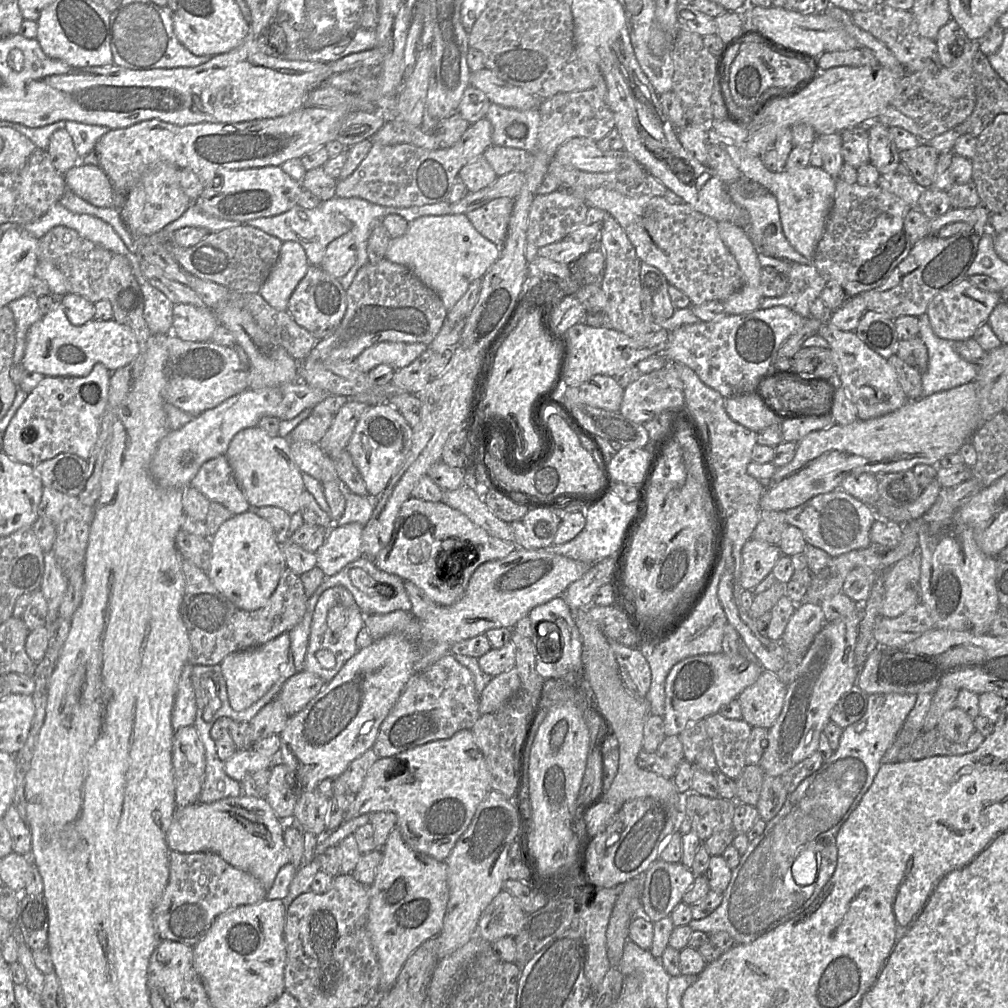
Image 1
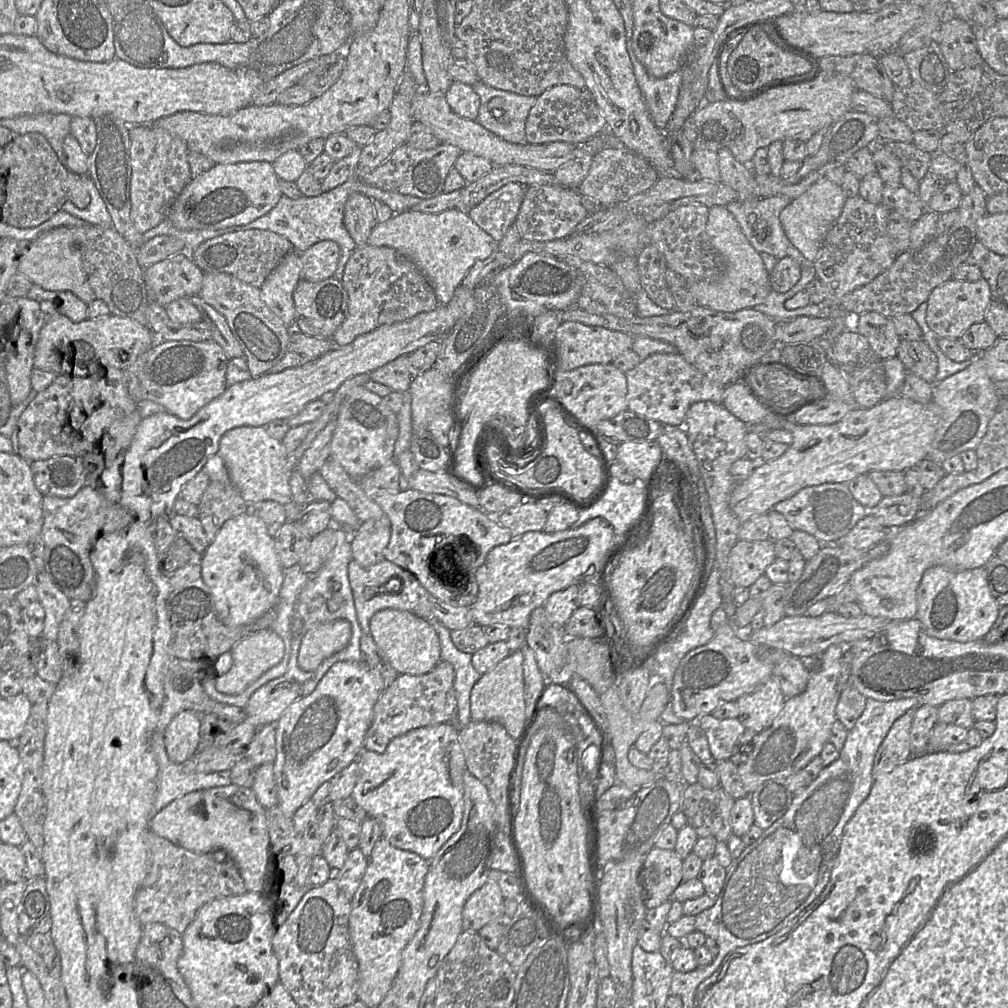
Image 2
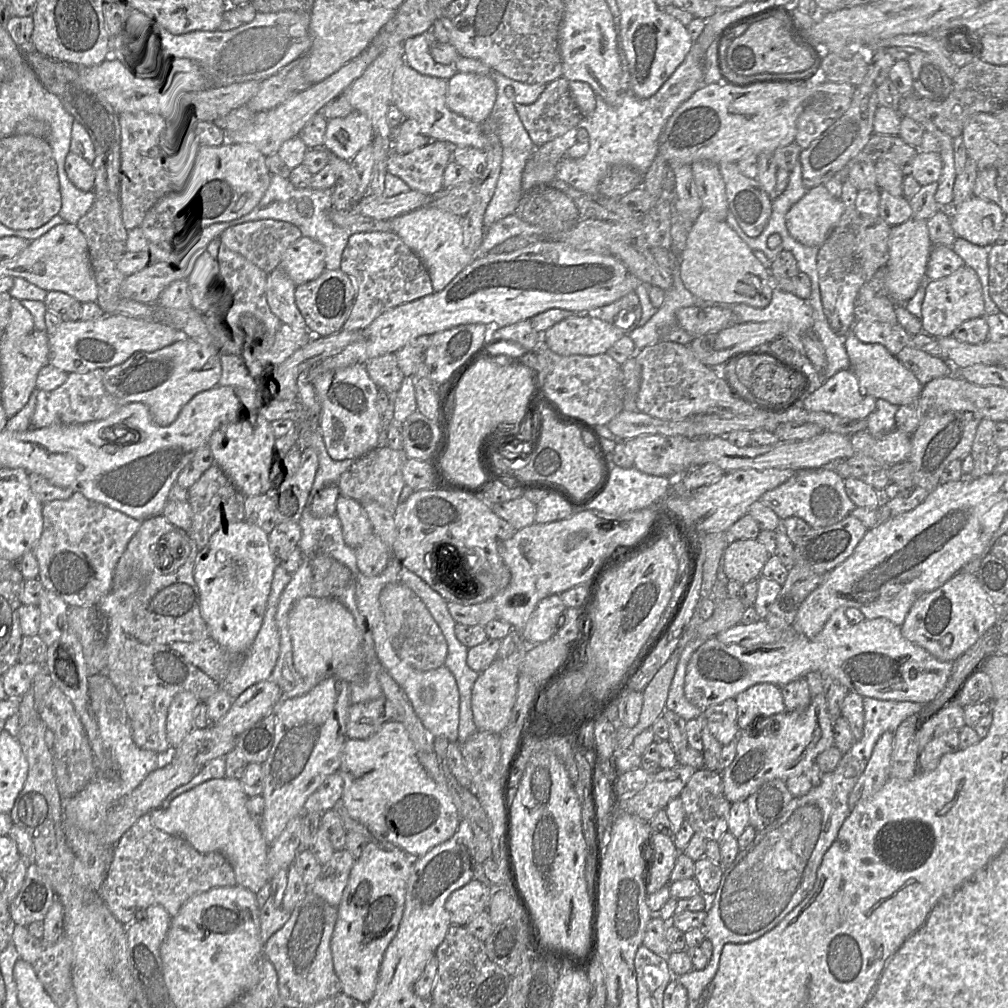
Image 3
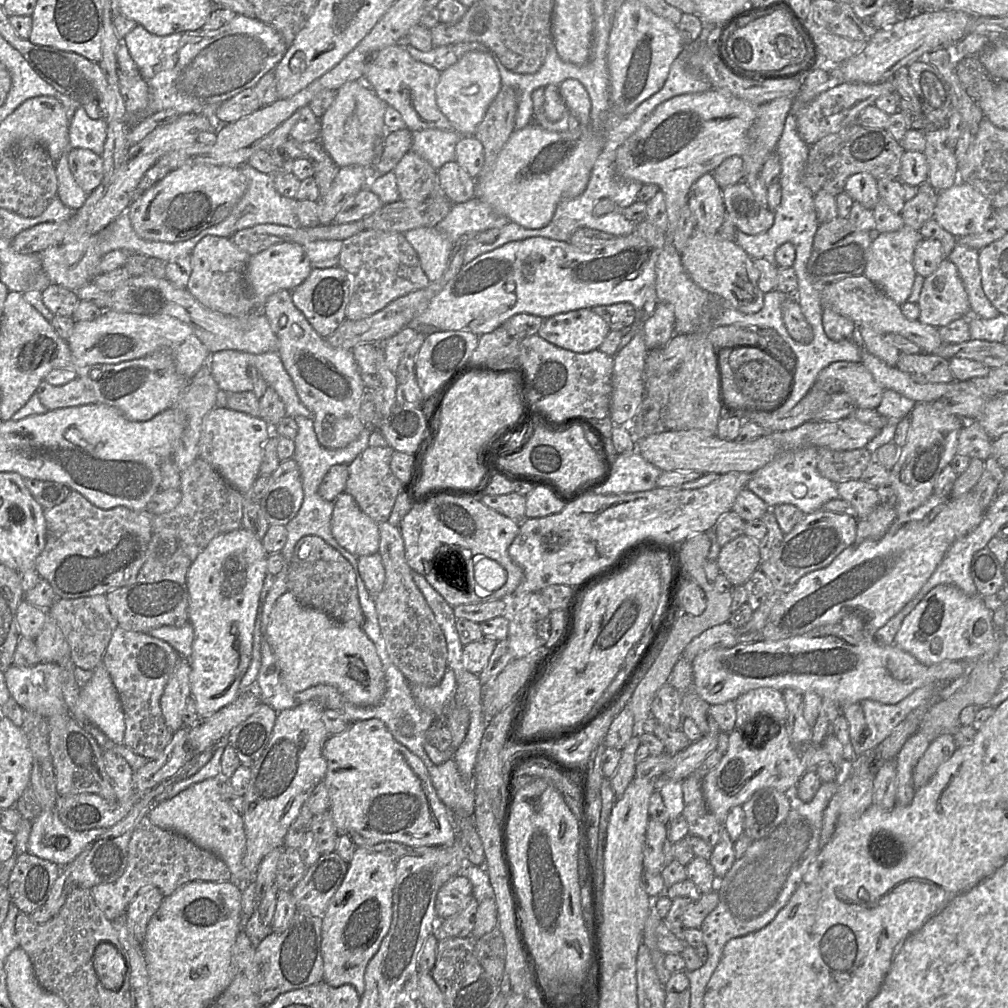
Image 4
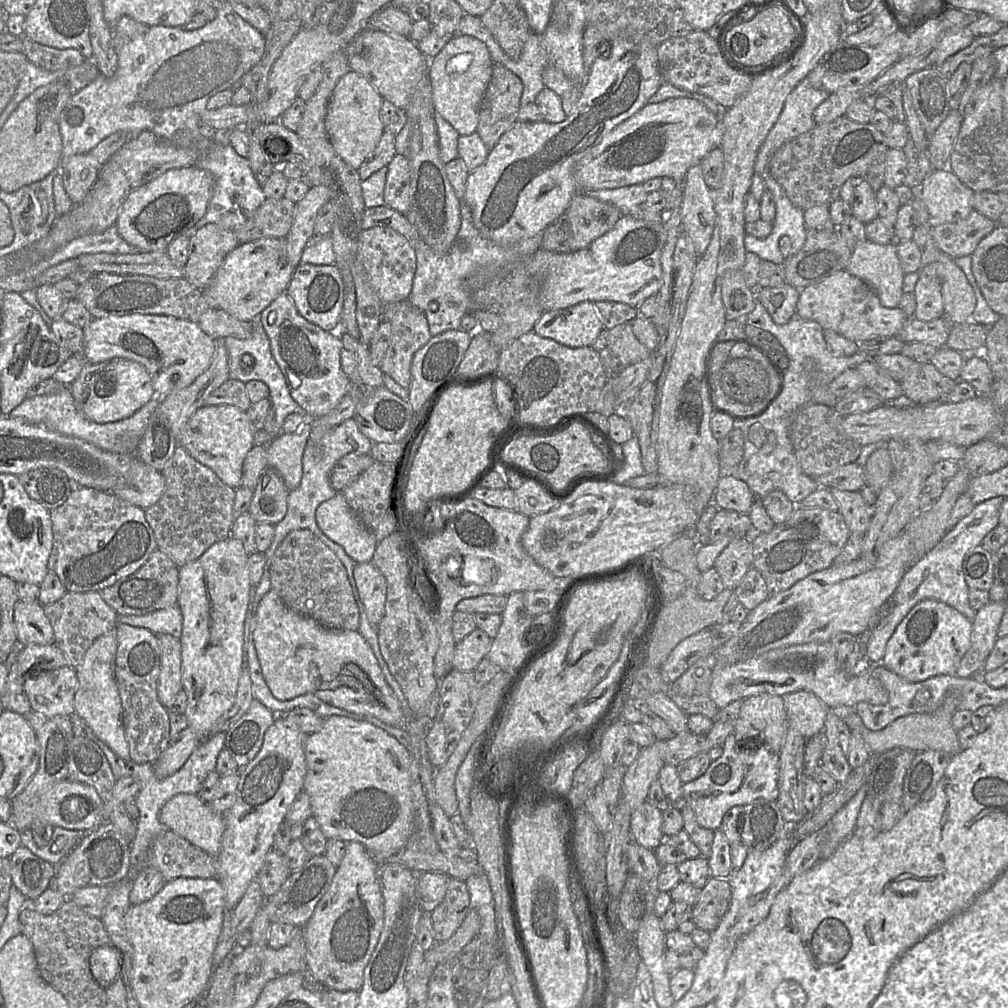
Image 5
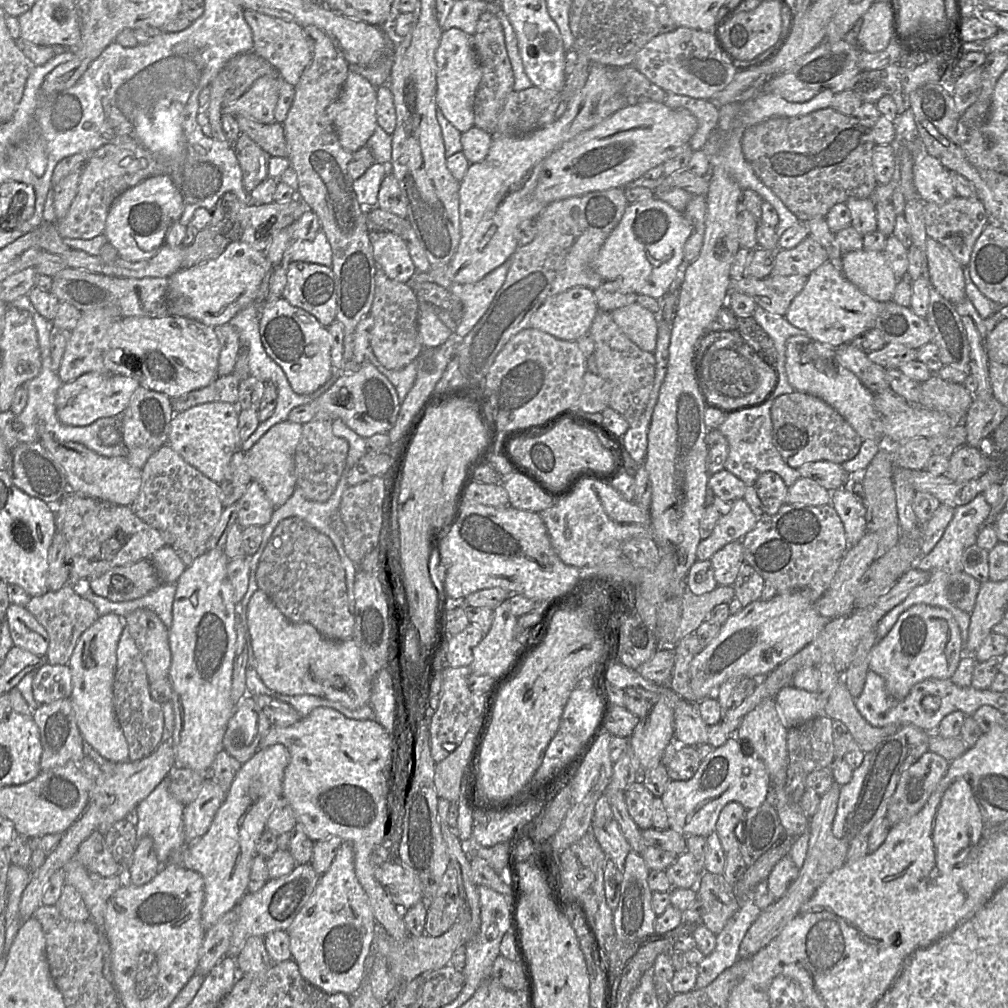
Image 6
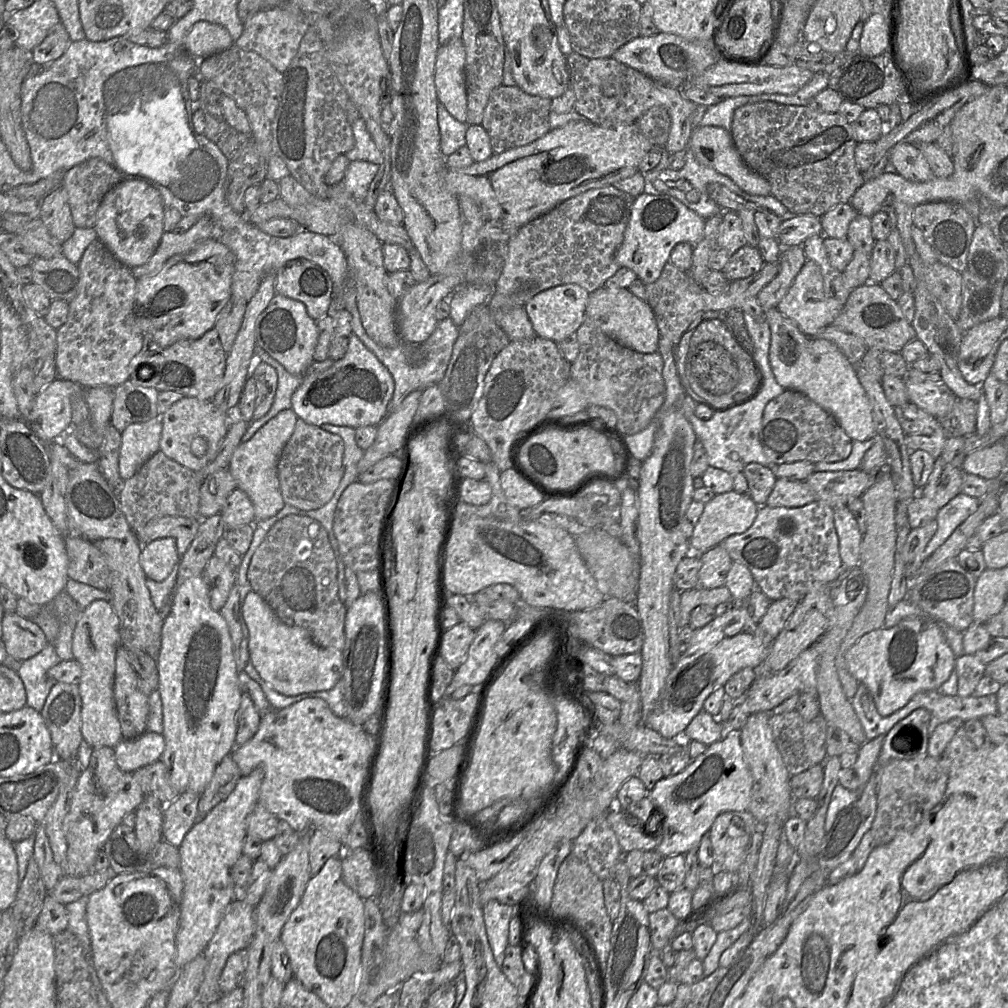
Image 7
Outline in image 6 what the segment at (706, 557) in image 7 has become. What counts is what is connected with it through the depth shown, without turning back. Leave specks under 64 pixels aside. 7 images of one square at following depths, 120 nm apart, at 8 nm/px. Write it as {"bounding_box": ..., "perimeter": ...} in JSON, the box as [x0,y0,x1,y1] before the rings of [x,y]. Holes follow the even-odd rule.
{"bounding_box":[710,541,744,586],"perimeter":[[[741,541],[726,544],[710,558],[714,578],[718,586],[732,586],[744,563]]]}

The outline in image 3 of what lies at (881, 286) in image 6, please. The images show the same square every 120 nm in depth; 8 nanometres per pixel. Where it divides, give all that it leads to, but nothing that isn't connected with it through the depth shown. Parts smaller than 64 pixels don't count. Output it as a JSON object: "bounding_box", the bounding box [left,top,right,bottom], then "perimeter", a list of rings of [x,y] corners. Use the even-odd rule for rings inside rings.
{"bounding_box":[885,219,933,303],"perimeter":[[[909,219],[891,226],[889,233],[889,259],[886,263],[885,288],[889,297],[898,303],[906,303],[916,293],[926,278],[926,267],[933,244],[929,237],[927,220]]]}

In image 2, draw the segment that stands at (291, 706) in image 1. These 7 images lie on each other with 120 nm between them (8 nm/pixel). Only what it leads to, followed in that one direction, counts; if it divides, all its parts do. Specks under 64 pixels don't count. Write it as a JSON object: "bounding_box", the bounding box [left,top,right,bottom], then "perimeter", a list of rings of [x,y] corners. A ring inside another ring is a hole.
{"bounding_box":[245,676,303,728],"perimeter":[[[281,676],[258,688],[250,697],[245,711],[246,722],[260,728],[276,724],[285,709],[303,696],[301,684]]]}

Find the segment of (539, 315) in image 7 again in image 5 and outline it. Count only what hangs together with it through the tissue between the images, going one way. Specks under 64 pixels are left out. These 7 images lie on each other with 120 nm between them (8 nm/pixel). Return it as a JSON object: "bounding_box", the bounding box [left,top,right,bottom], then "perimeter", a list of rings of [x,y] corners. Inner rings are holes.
{"bounding_box":[533,301,604,348],"perimeter":[[[584,301],[574,306],[545,311],[533,331],[571,348],[591,346],[604,325],[595,304]]]}

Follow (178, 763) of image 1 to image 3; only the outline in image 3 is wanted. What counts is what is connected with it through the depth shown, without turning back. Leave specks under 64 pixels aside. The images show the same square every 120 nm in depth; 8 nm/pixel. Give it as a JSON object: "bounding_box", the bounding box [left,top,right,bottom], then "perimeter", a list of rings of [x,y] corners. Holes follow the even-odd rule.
{"bounding_box":[166,691,199,748],"perimeter":[[[190,691],[177,693],[169,708],[166,719],[166,733],[170,747],[177,748],[193,729],[193,712],[199,700]]]}

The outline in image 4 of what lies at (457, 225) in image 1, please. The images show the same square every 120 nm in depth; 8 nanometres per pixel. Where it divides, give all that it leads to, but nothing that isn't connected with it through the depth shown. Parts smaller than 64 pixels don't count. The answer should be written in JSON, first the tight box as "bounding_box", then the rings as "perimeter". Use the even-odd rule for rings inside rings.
{"bounding_box":[404,227,453,282],"perimeter":[[[421,227],[404,233],[406,240],[416,251],[421,267],[428,280],[434,282],[442,277],[453,243],[435,227]]]}

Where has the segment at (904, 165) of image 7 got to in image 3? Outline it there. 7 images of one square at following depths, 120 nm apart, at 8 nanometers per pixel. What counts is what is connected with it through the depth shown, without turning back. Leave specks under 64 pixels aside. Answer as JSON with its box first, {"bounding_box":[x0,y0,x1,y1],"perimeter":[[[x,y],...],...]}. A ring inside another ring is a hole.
{"bounding_box":[950,196,1006,247],"perimeter":[[[971,196],[961,204],[950,207],[951,227],[957,238],[968,240],[971,243],[990,247],[999,241],[1000,232],[1006,214],[995,202]]]}

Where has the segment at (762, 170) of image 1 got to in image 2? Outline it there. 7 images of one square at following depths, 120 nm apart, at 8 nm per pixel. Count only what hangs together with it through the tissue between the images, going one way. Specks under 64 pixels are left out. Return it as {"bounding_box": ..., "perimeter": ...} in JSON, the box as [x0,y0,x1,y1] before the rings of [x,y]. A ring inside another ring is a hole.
{"bounding_box":[780,176,846,261],"perimeter":[[[823,176],[802,195],[792,199],[780,213],[780,222],[788,239],[809,261],[818,258],[828,231],[841,215],[846,198],[840,185]]]}

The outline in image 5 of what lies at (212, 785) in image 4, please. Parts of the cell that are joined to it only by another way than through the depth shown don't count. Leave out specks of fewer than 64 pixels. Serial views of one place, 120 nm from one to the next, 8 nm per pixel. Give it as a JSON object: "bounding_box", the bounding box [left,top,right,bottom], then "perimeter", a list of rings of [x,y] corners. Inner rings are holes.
{"bounding_box":[159,793,225,858],"perimeter":[[[180,793],[167,801],[159,812],[159,821],[169,830],[179,834],[197,848],[216,858],[221,850],[225,830],[224,814],[215,812],[197,794]]]}

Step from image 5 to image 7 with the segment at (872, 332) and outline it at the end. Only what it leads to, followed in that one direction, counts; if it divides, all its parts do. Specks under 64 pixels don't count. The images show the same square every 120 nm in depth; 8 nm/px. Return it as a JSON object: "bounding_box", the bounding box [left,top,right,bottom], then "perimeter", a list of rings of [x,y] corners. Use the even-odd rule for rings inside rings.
{"bounding_box":[777,261,844,336],"perimeter":[[[806,261],[789,291],[777,305],[777,309],[786,318],[792,320],[804,334],[816,336],[822,329],[833,324],[844,304],[827,295],[820,267],[813,261]]]}

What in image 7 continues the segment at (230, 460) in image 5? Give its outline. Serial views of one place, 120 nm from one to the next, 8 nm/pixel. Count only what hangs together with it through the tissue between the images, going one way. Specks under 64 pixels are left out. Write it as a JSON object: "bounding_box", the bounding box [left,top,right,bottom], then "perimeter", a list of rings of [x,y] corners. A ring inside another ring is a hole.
{"bounding_box":[160,396,230,471],"perimeter":[[[184,396],[161,416],[160,450],[170,459],[193,471],[200,471],[212,461],[227,435],[230,414],[220,411],[212,400]]]}

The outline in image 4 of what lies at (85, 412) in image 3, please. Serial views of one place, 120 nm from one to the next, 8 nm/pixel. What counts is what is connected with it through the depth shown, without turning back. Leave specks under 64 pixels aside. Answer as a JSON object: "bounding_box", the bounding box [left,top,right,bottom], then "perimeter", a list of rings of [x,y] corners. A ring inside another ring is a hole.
{"bounding_box":[36,377,97,411],"perimeter":[[[79,377],[61,386],[54,386],[42,380],[36,393],[48,411],[97,403],[94,393]]]}

